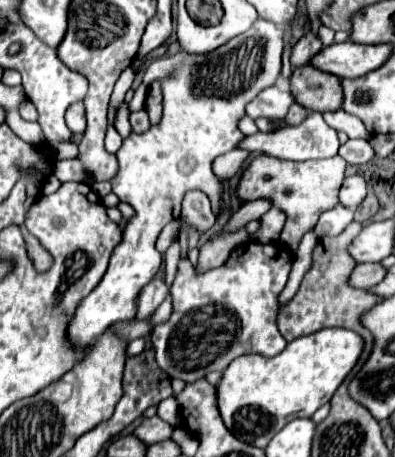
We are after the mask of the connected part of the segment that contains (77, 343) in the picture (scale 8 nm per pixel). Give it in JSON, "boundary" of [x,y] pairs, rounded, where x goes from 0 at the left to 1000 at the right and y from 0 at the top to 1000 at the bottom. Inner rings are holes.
{"boundary":[[[653,39],[628,70],[587,83],[587,92],[537,118],[486,123],[451,114],[385,136],[365,184],[385,184],[390,171],[410,175],[415,249],[400,276],[380,276],[359,293],[334,289],[314,302],[294,337],[299,381],[278,394],[284,420],[309,442],[324,442],[344,460],[344,473],[324,481],[314,521],[294,538],[263,608],[208,652],[172,705],[167,731],[187,761],[218,761],[289,705],[339,700],[349,643],[405,586],[405,551],[390,543],[395,521],[425,486],[456,473],[471,416],[522,420],[537,438],[542,468],[552,468],[562,398],[537,376],[537,350],[592,328],[597,311],[608,311],[613,289],[603,284],[603,263],[618,254],[618,232],[658,197],[699,179],[714,149],[714,105],[719,61]],[[435,158],[441,171],[430,171]]]}

